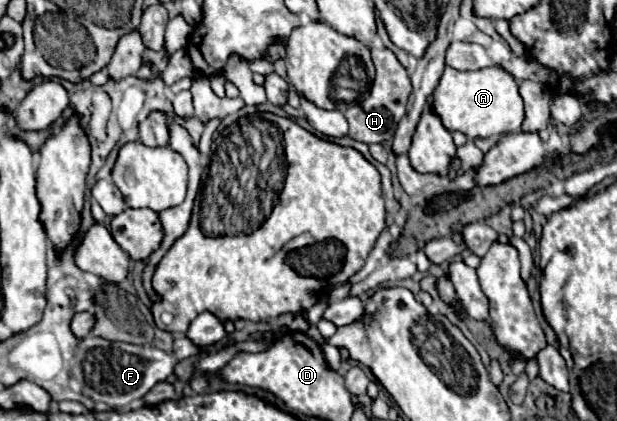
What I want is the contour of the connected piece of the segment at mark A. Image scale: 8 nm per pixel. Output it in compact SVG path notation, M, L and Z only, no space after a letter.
M445 67L433 93L433 111L449 131L463 131L467 137L493 137L515 133L525 119L519 83L503 67L485 67L479 71L457 71Z

